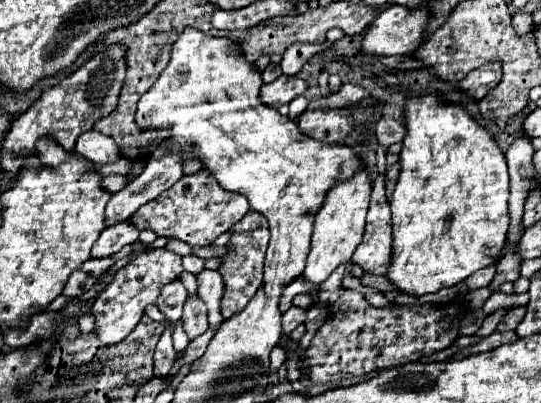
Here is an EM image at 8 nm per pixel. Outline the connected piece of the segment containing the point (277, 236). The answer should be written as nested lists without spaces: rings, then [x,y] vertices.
[[[188,28],[188,30],[184,30],[184,32],[180,34],[178,42],[174,42],[174,46],[172,46],[172,60],[170,60],[168,68],[166,68],[164,74],[156,80],[156,84],[140,98],[140,102],[138,102],[138,112],[136,112],[136,122],[138,122],[138,126],[152,126],[154,130],[168,130],[168,132],[172,134],[172,136],[170,136],[170,142],[172,142],[170,148],[158,148],[158,150],[154,152],[154,158],[162,158],[162,156],[174,154],[174,152],[180,152],[180,154],[184,154],[184,156],[190,154],[190,152],[200,154],[204,168],[210,170],[210,174],[214,174],[214,176],[218,178],[218,182],[220,182],[226,190],[244,194],[244,196],[248,198],[248,202],[250,202],[250,208],[256,210],[256,212],[260,212],[260,214],[264,214],[264,216],[268,218],[268,222],[270,222],[270,234],[272,234],[272,238],[270,238],[270,244],[268,244],[268,250],[266,250],[264,284],[260,286],[260,290],[256,292],[256,296],[248,302],[248,306],[246,306],[240,314],[232,316],[230,320],[226,320],[226,322],[222,324],[222,328],[216,332],[216,336],[214,336],[212,342],[210,342],[210,346],[222,346],[222,358],[224,358],[224,360],[238,360],[238,362],[234,364],[236,370],[230,372],[228,376],[238,376],[238,372],[256,372],[256,374],[268,372],[268,356],[270,356],[270,350],[278,344],[278,340],[280,340],[282,336],[282,313],[278,310],[280,296],[282,296],[282,288],[288,286],[292,280],[300,278],[302,272],[304,272],[306,256],[308,256],[308,252],[310,252],[310,236],[312,236],[314,216],[316,216],[316,212],[322,208],[322,204],[324,204],[324,200],[326,200],[326,194],[330,192],[330,188],[332,188],[336,182],[346,182],[346,180],[350,180],[358,170],[364,168],[364,162],[360,160],[358,154],[354,154],[354,150],[352,150],[350,146],[340,144],[340,142],[316,142],[316,140],[312,140],[310,136],[302,134],[302,130],[298,128],[296,122],[292,122],[292,120],[286,118],[286,116],[280,116],[276,108],[270,108],[270,106],[260,104],[260,88],[262,88],[262,84],[264,84],[264,82],[262,82],[260,72],[254,70],[254,64],[246,62],[246,58],[244,58],[244,54],[242,54],[242,50],[240,50],[238,44],[234,44],[234,42],[228,40],[228,38],[212,38],[212,36],[208,36],[208,34],[200,32],[200,30]]]

